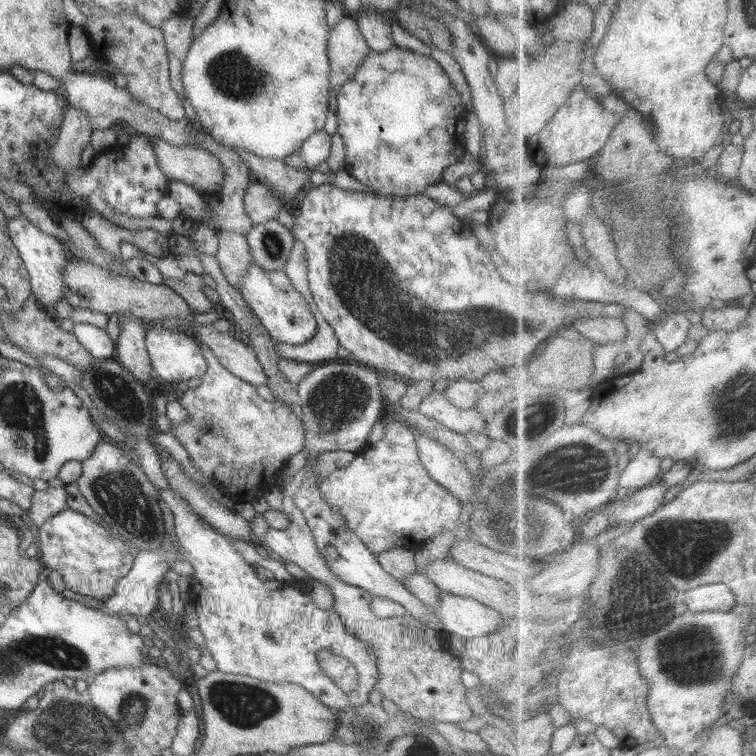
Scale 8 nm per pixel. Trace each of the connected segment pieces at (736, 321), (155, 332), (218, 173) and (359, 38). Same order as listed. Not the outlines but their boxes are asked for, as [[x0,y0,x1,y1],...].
[[702,303,750,336],[145,321,207,382],[150,137,224,194],[328,16,370,90]]

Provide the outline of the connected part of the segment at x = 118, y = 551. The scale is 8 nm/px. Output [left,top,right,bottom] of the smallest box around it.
[36,508,133,598]

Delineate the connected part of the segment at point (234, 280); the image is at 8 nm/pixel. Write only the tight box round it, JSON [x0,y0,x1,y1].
[215,231,252,289]

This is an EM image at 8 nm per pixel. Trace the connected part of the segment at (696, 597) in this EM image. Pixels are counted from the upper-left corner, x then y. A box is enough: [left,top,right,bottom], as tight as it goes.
[684,584,739,612]

